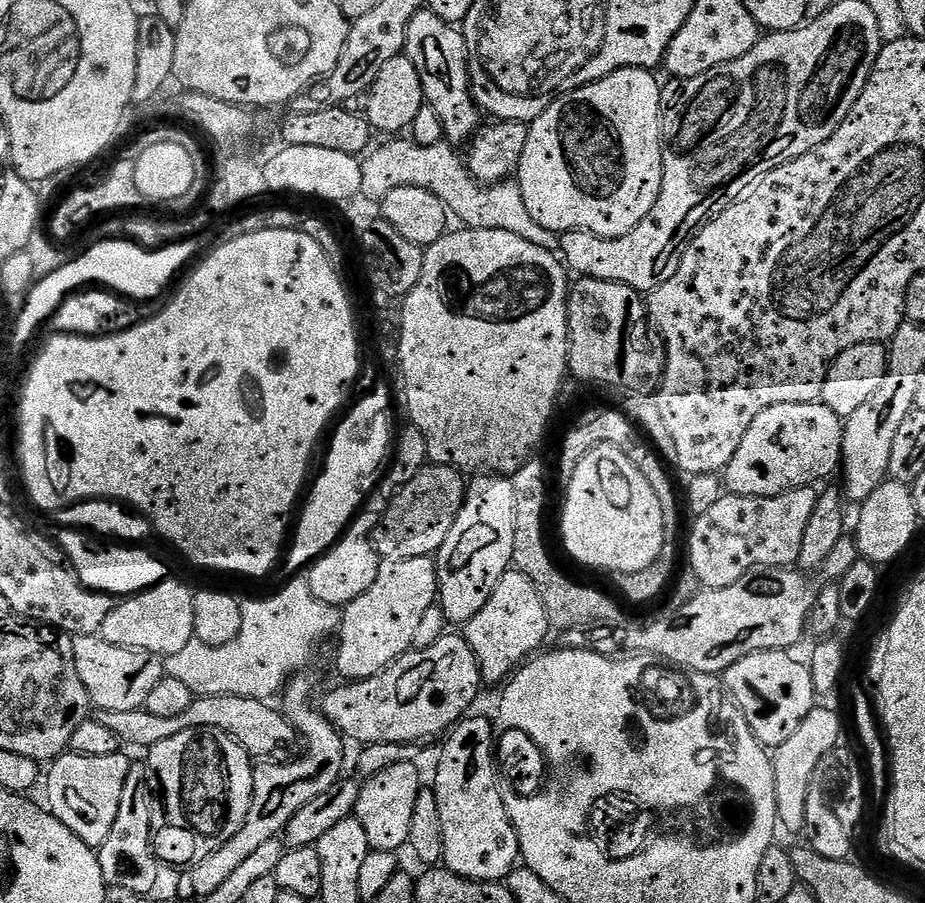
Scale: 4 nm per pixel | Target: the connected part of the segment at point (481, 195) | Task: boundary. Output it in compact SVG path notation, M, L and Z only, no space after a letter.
M411 138L389 140L392 141L382 145L376 153L373 151L363 157L360 191L365 197L368 195L373 202L379 202L390 194L390 190L398 190L402 186L425 188L448 207L455 219L457 216L461 220L459 223L463 227L506 230L510 234L518 234L518 238L526 238L526 242L534 242L534 246L542 246L547 252L559 253L560 236L534 222L530 210L526 210L526 198L522 198L519 183L481 183L472 176L461 154L456 153L459 151L447 142L423 148Z

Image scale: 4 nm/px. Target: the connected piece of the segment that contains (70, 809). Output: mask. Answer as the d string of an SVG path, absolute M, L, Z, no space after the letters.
M69 751L51 761L49 768L52 769L49 772L47 769L46 772L46 784L48 780L48 801L46 804L52 815L57 816L71 832L78 834L78 838L82 838L82 842L86 842L95 849L99 849L100 844L106 842L106 838L114 826L114 818L118 818L118 802L122 799L122 786L126 782L126 774L133 766L133 761L127 760L124 755L123 751L119 751L114 754L105 754L99 758L90 758Z

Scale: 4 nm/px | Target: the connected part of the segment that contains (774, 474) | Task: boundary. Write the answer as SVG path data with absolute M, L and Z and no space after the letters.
M790 402L782 406L770 406L770 410L762 410L762 414L750 422L750 430L746 430L734 458L730 458L730 466L723 470L722 483L734 496L777 496L795 488L819 485L819 480L826 479L835 468L837 471L841 467L843 437L844 420L822 402Z

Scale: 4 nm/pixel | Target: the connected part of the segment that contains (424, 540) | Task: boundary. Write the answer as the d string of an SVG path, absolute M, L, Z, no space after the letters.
M432 464L420 471L383 509L372 533L372 544L381 560L435 557L436 551L446 542L446 534L454 527L454 518L464 505L466 480L461 473L447 464Z

